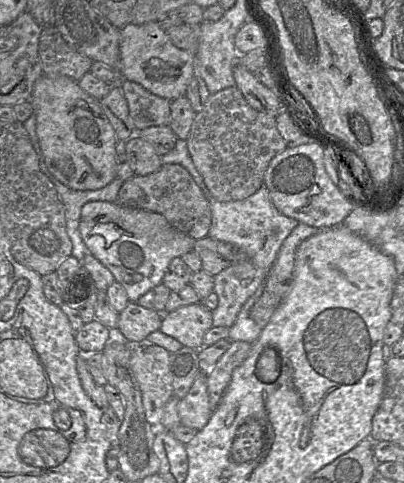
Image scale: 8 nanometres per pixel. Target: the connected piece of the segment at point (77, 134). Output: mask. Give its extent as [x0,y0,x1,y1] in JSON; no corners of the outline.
[30,75,122,191]

